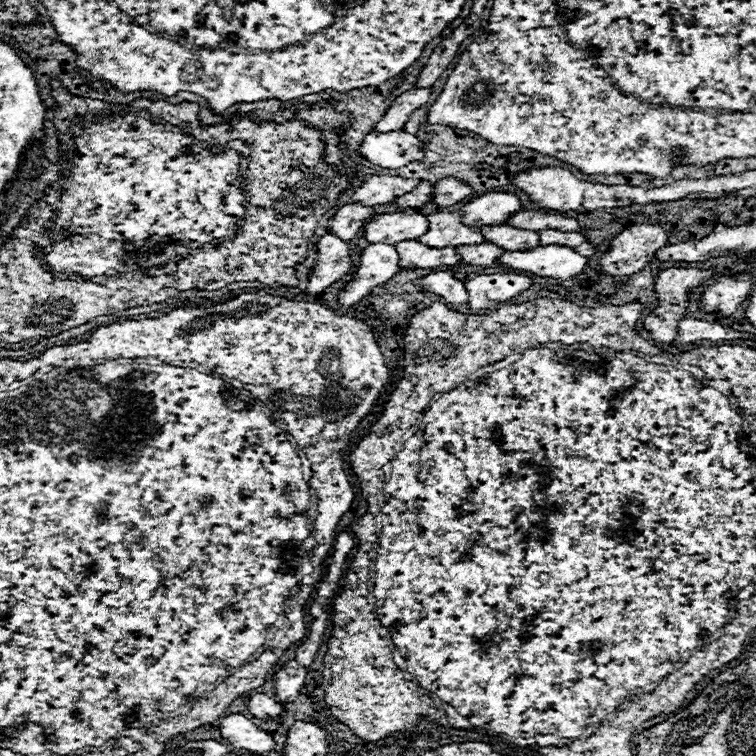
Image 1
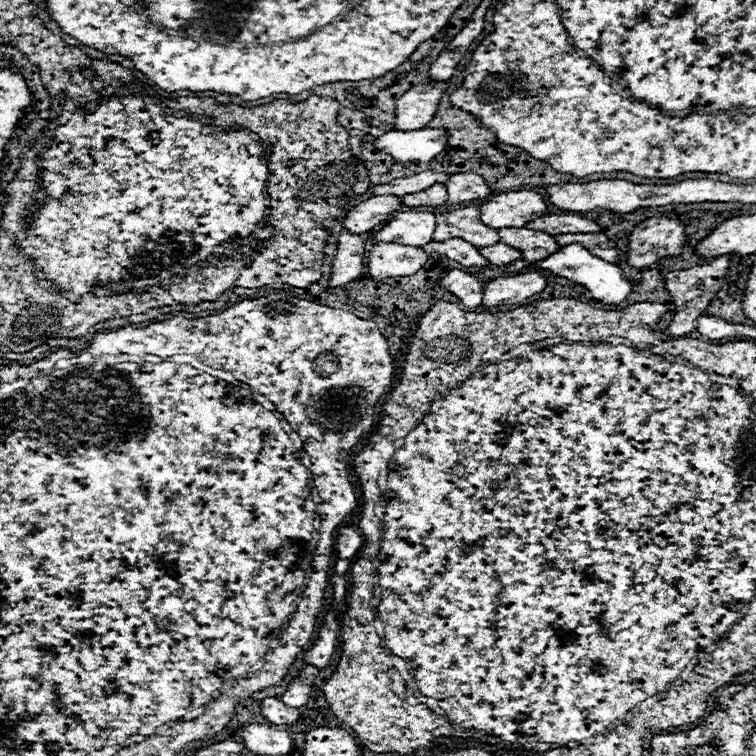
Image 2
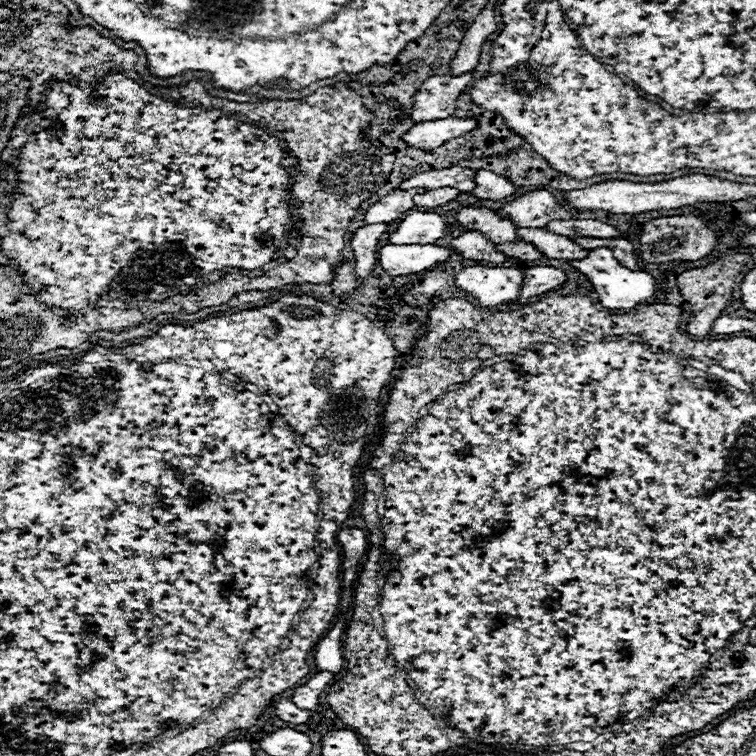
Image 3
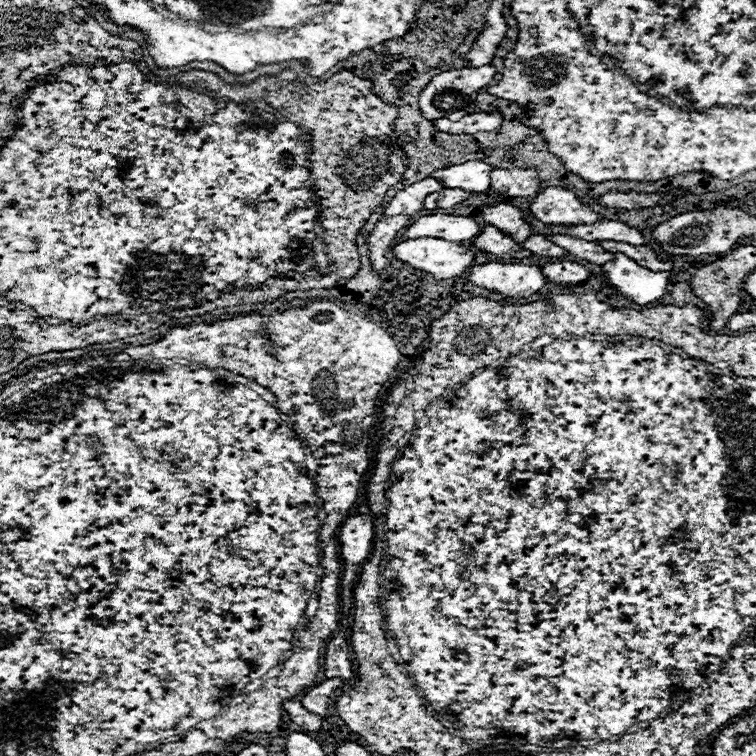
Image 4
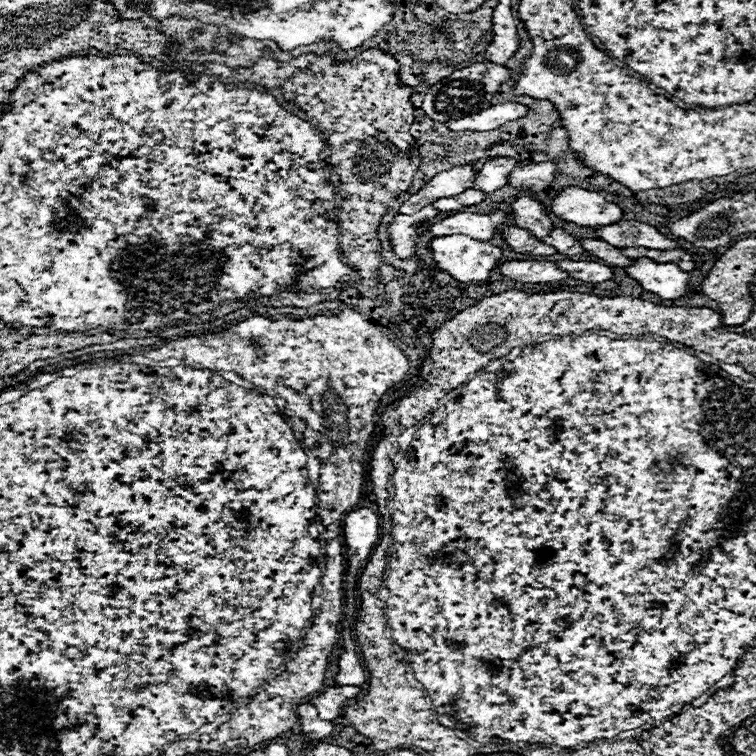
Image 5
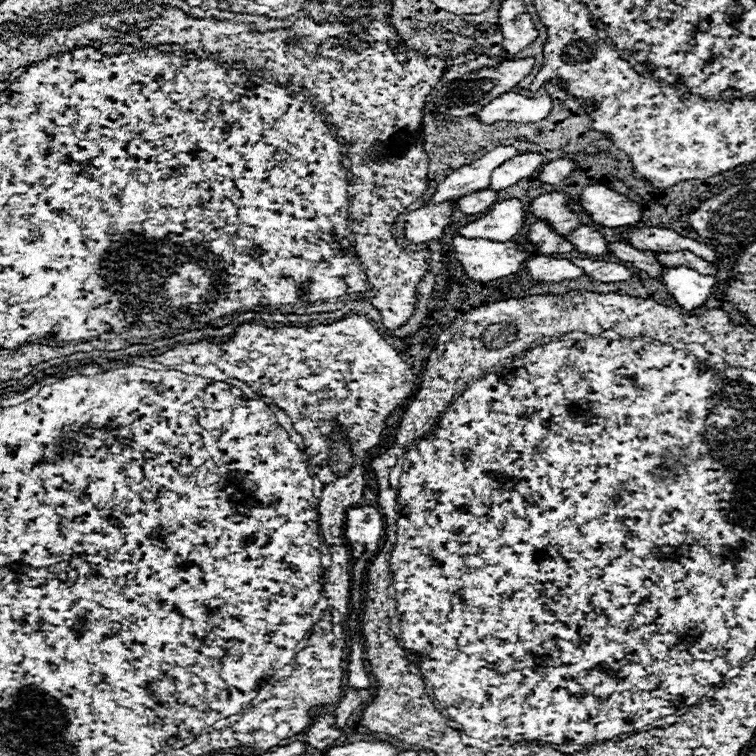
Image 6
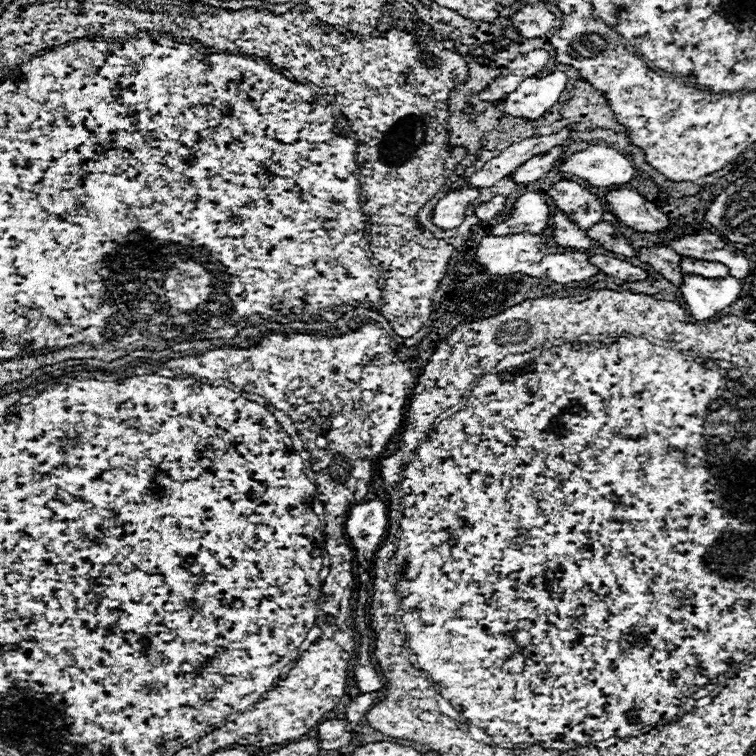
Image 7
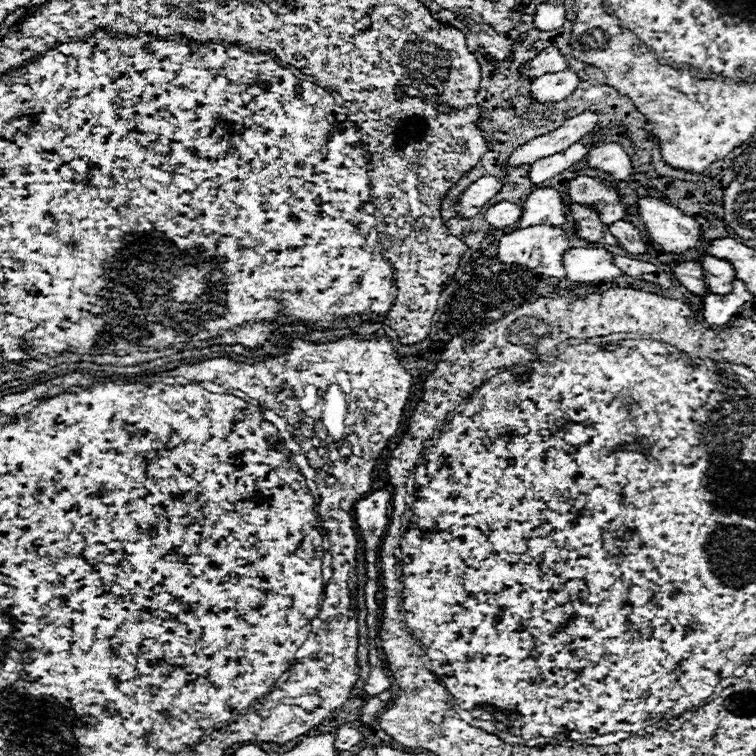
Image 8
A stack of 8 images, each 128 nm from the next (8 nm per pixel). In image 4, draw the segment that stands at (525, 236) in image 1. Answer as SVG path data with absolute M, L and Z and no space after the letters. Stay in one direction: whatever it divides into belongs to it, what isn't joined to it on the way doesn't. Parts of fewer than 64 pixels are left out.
M548 234L548 238L550 238L552 242L556 242L558 246L566 248L572 256L576 256L576 258L580 258L580 260L588 260L588 262L592 262L592 264L604 264L604 262L614 260L614 254L606 252L606 250L604 250L600 244L596 244L596 242L586 242L586 240L578 240L578 238L574 238L574 236L562 236L562 234L556 234L556 236Z

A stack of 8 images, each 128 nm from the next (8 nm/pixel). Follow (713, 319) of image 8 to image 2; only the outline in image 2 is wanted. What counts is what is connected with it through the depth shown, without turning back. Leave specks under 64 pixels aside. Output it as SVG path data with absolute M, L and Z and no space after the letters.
M580 244L564 246L564 248L560 248L556 254L548 256L546 260L536 262L534 266L538 266L540 270L550 270L550 272L556 274L556 276L564 276L564 278L568 278L568 280L572 280L572 282L578 282L578 284L586 286L586 288L592 292L594 300L598 300L598 302L602 302L602 304L608 304L608 306L618 306L618 304L622 304L622 302L630 296L632 288L638 284L638 282L630 282L630 280L624 276L624 272L622 272L620 266L610 264L610 262L606 262L606 260L602 260L602 258L598 258L598 256L594 256L594 254L590 254L590 252L588 252L586 248L582 248Z

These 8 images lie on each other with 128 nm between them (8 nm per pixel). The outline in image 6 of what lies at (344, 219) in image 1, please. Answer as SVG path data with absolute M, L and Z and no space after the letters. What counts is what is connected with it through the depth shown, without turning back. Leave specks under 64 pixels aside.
M498 146L490 150L486 156L480 160L458 168L452 172L434 192L430 204L440 204L444 200L456 200L460 196L466 196L468 192L476 192L476 188L488 188L492 170L504 164L504 160L510 160L512 156L526 154L524 150L516 150L514 146Z

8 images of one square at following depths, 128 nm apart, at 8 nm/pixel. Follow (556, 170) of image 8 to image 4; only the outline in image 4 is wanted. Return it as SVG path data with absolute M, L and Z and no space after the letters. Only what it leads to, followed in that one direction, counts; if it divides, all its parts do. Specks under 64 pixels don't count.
M470 160L456 164L444 170L436 170L432 176L442 180L446 188L468 188L468 192L486 192L490 190L490 172L494 166L482 160Z

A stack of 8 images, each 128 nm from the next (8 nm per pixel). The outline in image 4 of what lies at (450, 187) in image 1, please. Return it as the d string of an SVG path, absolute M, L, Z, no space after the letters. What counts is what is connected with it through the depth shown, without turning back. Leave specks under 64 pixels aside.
M512 168L492 170L492 190L502 196L536 196L540 190L538 172L534 168Z

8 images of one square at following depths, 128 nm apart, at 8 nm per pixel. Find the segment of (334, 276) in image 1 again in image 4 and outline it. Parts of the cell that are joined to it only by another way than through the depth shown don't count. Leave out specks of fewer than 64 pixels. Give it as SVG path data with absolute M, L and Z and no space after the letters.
M406 214L400 216L388 216L382 222L374 226L370 236L366 238L368 250L370 250L370 262L374 270L384 270L392 262L392 246L396 242L396 236L400 236L410 224L410 218Z

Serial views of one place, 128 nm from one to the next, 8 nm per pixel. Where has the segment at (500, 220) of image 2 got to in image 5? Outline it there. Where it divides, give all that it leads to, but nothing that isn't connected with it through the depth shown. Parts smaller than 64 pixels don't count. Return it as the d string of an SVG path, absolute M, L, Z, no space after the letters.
M576 186L562 190L554 198L550 208L554 216L588 228L608 226L624 218L622 208L616 206L614 202L608 202L600 192L584 190Z

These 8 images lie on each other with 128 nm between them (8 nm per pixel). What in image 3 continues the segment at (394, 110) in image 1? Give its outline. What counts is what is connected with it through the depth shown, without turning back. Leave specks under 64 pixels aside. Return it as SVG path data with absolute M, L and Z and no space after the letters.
M472 72L452 76L452 74L440 74L430 76L420 90L414 96L414 108L412 108L412 120L424 122L424 120L438 120L444 116L454 116L456 112L456 100L464 92L464 88L474 80Z

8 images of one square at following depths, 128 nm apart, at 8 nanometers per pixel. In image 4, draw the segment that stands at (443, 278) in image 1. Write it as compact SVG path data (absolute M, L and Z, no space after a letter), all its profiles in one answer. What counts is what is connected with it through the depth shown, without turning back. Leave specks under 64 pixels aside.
M488 262L474 266L470 270L470 280L476 286L484 286L488 290L496 290L510 300L522 300L530 294L538 292L548 278L542 274L542 268L536 264L502 264Z

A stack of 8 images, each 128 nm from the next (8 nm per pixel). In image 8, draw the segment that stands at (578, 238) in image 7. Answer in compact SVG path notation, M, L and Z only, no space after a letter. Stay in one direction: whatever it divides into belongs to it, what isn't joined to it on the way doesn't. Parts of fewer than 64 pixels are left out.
M570 204L570 216L576 222L576 236L588 242L596 242L600 246L618 244L618 238L610 232L608 224L602 224L598 210L586 204Z

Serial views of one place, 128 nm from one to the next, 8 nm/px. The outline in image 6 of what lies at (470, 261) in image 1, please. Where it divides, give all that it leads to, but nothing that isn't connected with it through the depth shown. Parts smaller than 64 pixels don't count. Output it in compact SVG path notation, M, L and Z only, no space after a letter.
M582 226L580 230L568 234L566 240L570 240L576 246L576 250L584 252L584 254L594 254L594 256L608 256L610 254L606 238L590 226Z

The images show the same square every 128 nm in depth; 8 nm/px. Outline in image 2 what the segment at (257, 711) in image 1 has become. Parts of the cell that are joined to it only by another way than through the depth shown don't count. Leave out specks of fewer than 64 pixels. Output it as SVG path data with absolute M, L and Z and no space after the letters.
M278 698L262 700L262 716L274 724L294 724L300 718L298 708L288 708Z

